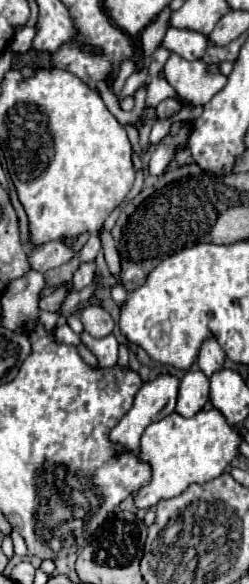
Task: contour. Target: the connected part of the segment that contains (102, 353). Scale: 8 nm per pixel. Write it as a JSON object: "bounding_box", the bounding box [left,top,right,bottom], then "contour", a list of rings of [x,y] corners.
{"bounding_box":[80,332,118,367],"contour":[[[88,332],[80,335],[81,342],[96,355],[100,367],[114,367],[118,361],[118,341],[114,335],[108,335],[104,339],[95,339]]]}

